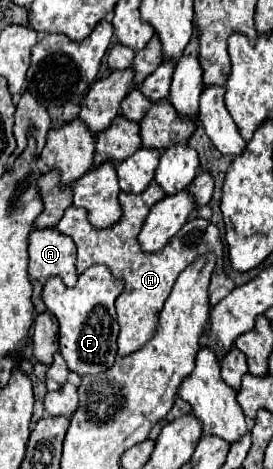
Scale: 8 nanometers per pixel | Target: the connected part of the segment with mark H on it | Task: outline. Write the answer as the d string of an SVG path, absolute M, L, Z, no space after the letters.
M153 181L143 193L135 195L135 193L121 193L119 195L119 203L123 209L123 217L119 223L115 223L109 229L93 229L87 223L87 213L83 209L77 207L69 207L63 215L63 219L59 221L57 229L63 235L69 235L75 245L77 245L77 273L81 275L87 267L103 263L105 267L109 267L111 275L115 275L117 281L123 281L123 293L117 297L115 301L115 309L117 309L117 323L119 323L119 355L131 355L133 351L141 349L153 335L155 335L155 327L157 327L157 319L159 313L163 309L163 303L167 299L167 295L173 289L175 279L179 277L179 273L191 265L199 255L207 253L207 251L215 251L217 253L217 267L213 271L211 277L211 285L209 285L209 295L211 295L211 305L219 303L227 293L233 291L235 283L223 273L223 245L219 239L219 229L205 221L205 219L191 219L187 221L179 233L173 235L173 239L157 253L143 253L139 251L139 243L137 243L137 235L141 231L141 225L151 209L151 205L155 205L157 201L161 201L165 197L163 189Z

